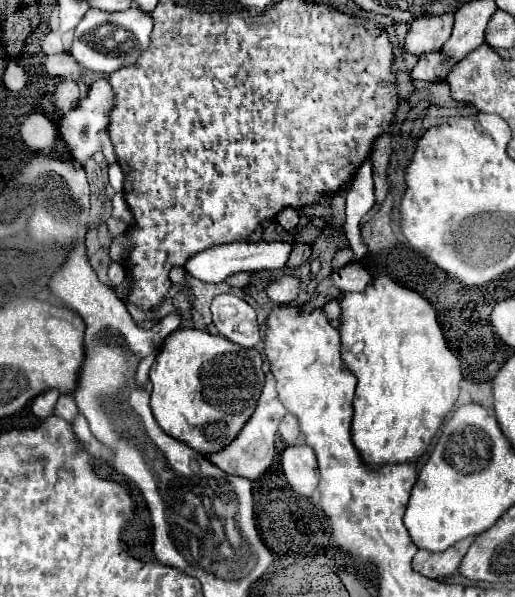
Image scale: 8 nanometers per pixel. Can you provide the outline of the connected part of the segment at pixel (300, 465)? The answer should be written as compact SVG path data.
M308 445L286 447L282 453L282 471L293 491L302 497L310 497L318 485L316 455Z

